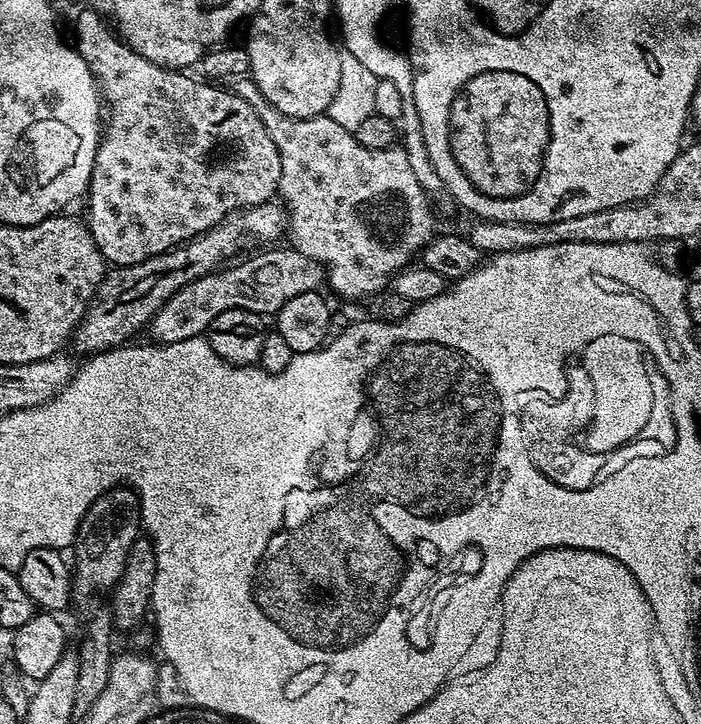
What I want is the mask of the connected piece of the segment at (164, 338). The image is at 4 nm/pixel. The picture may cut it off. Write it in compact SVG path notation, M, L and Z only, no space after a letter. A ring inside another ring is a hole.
M272 246L260 250L257 256L241 262L237 268L233 266L217 270L210 276L203 276L178 290L152 319L150 333L157 345L173 344L189 340L195 336L204 336L208 327L226 310L250 310L265 318L280 312L290 298L298 294L315 292L325 283L324 267L314 258L306 258L306 254L291 246ZM225 271L225 272L224 272Z

